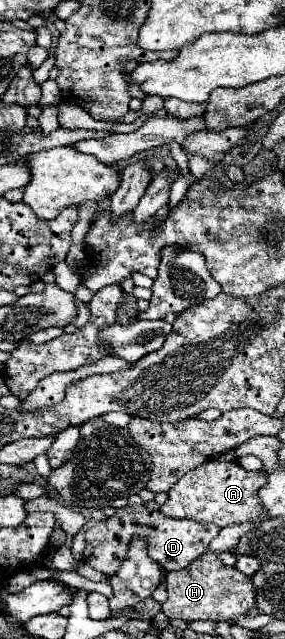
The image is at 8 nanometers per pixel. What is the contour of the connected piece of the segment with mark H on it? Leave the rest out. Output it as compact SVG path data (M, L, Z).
M204 553L182 571L170 571L166 575L166 591L168 599L162 605L164 615L168 619L184 619L184 621L198 621L198 619L226 621L234 615L248 613L254 607L256 597L250 577L244 577L234 567L222 565L218 555L214 553Z

